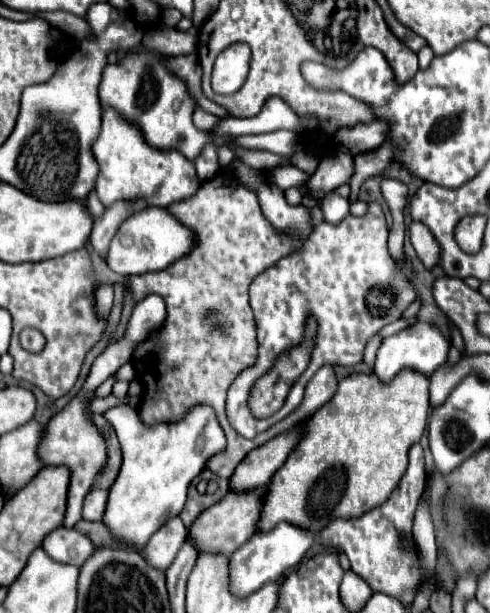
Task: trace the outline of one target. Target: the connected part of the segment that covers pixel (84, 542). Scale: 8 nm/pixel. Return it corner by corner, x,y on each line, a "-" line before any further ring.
59,526
45,540
41,542
41,548
53,556
53,560
63,564
73,564
81,568
81,564
95,552
95,544
81,532
73,528

